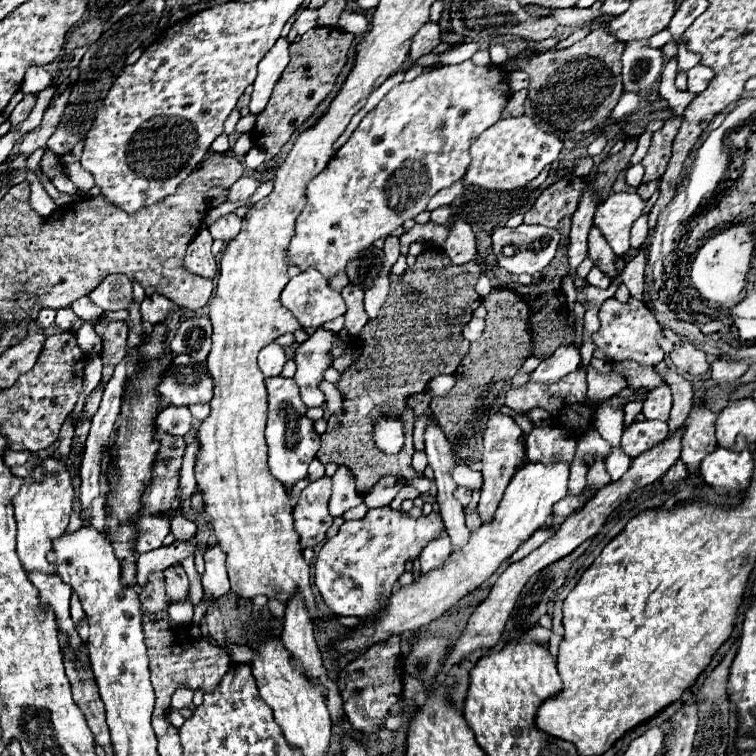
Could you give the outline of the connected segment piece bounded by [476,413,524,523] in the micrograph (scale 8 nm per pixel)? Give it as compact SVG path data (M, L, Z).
M496 413L490 417L488 429L484 433L484 455L482 455L482 475L484 475L484 485L480 491L480 503L476 507L478 517L482 519L482 523L490 523L490 519L494 517L494 511L498 509L498 503L504 495L504 489L508 487L510 479L514 477L514 473L518 471L522 459L524 459L524 443L522 443L522 431L518 427L518 423L514 423L512 417Z

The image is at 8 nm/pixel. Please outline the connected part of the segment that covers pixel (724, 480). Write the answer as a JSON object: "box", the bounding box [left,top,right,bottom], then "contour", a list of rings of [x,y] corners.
{"box":[700,447,752,493],"contour":[[[716,447],[710,455],[706,455],[700,463],[702,479],[712,485],[718,493],[742,491],[748,487],[752,477],[752,455],[746,449],[730,451],[724,447]]]}

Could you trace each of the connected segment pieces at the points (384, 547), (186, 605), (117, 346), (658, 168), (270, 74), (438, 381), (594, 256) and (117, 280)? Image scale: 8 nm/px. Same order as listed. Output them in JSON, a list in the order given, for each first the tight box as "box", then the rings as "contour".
[{"box":[314,509,446,617],"contour":[[[370,509],[358,521],[344,521],[338,535],[322,545],[314,563],[314,583],[332,613],[342,617],[370,617],[384,607],[380,599],[390,597],[390,589],[406,571],[406,565],[414,563],[426,543],[438,539],[444,531],[446,527],[442,527],[438,511],[414,519],[402,509]]]},{"box":[168,599,194,625],"contour":[[[188,599],[182,601],[182,603],[170,603],[170,607],[168,607],[170,621],[178,623],[178,625],[192,623],[192,613],[194,613],[194,607],[192,607],[192,603]]]},{"box":[94,319,128,383],"contour":[[[112,319],[98,321],[94,327],[96,327],[96,333],[104,341],[102,383],[106,383],[110,379],[112,371],[114,371],[114,363],[118,363],[120,359],[126,357],[126,335],[128,335],[128,327],[126,327],[124,321],[112,321]]]},{"box":[642,117,682,183],"contour":[[[670,117],[670,119],[664,121],[662,129],[658,129],[652,135],[650,149],[648,149],[646,157],[642,159],[642,165],[646,169],[642,183],[656,181],[656,179],[662,177],[662,173],[666,169],[666,163],[668,163],[668,157],[670,157],[670,145],[672,145],[672,141],[678,133],[680,123],[682,123],[682,117]]]},{"box":[248,37,290,115],"contour":[[[280,37],[276,41],[276,45],[266,53],[266,57],[258,63],[258,77],[254,81],[254,91],[252,91],[250,105],[248,105],[252,115],[258,115],[264,111],[274,83],[280,79],[282,71],[286,69],[288,61],[290,61],[288,59],[288,45],[290,43]]]},{"box":[426,375,455,397],"contour":[[[438,375],[430,381],[430,385],[426,387],[428,395],[436,397],[436,395],[444,395],[446,391],[450,391],[454,387],[455,378],[453,375]]]},{"box":[588,227,616,279],"contour":[[[592,227],[590,229],[590,235],[588,235],[588,257],[606,275],[610,275],[612,279],[616,277],[616,269],[614,269],[614,257],[616,255],[610,249],[610,245],[606,243],[606,239],[602,239],[602,233],[598,231],[598,227]]]},{"box":[90,275,132,311],"contour":[[[110,275],[90,293],[90,299],[104,311],[128,309],[132,303],[132,281],[126,275]]]}]

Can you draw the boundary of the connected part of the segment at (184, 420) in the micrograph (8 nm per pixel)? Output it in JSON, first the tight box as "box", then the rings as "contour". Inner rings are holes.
{"box":[156,407,192,435],"contour":[[[166,407],[156,415],[156,427],[170,435],[186,435],[190,431],[192,415],[188,407]]]}

